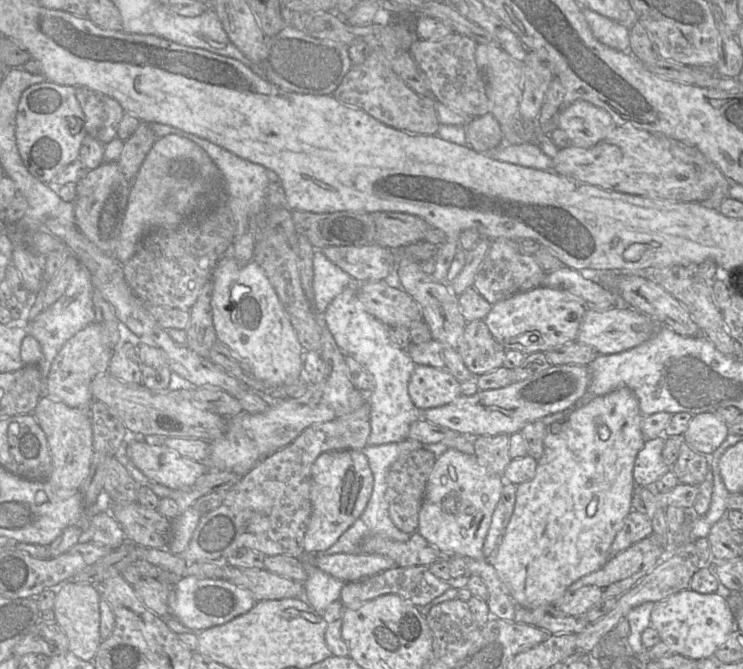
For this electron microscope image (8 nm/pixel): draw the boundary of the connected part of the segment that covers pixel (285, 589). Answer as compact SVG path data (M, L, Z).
M225 565L220 579L249 590L256 601L303 597L303 583L258 568Z

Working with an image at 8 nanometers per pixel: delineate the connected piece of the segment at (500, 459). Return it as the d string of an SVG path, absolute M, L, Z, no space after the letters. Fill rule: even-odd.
M499 434L473 438L475 455L492 473L502 476L511 461L509 436Z

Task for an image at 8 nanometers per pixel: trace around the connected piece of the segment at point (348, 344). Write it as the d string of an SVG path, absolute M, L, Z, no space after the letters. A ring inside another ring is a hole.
M353 279L352 284L328 305L324 312L326 326L342 353L354 358L374 376L374 389L371 392L364 392L370 406L371 432L367 445L403 441L409 438L411 424L422 418L422 410L413 404L408 392L408 384L416 364L404 349L391 342L388 325L366 311L357 295L357 285Z

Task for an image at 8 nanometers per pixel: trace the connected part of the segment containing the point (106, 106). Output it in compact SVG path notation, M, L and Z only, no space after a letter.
M78 86L76 98L85 117L87 133L103 144L117 137L118 125L125 114L114 98L86 86Z

